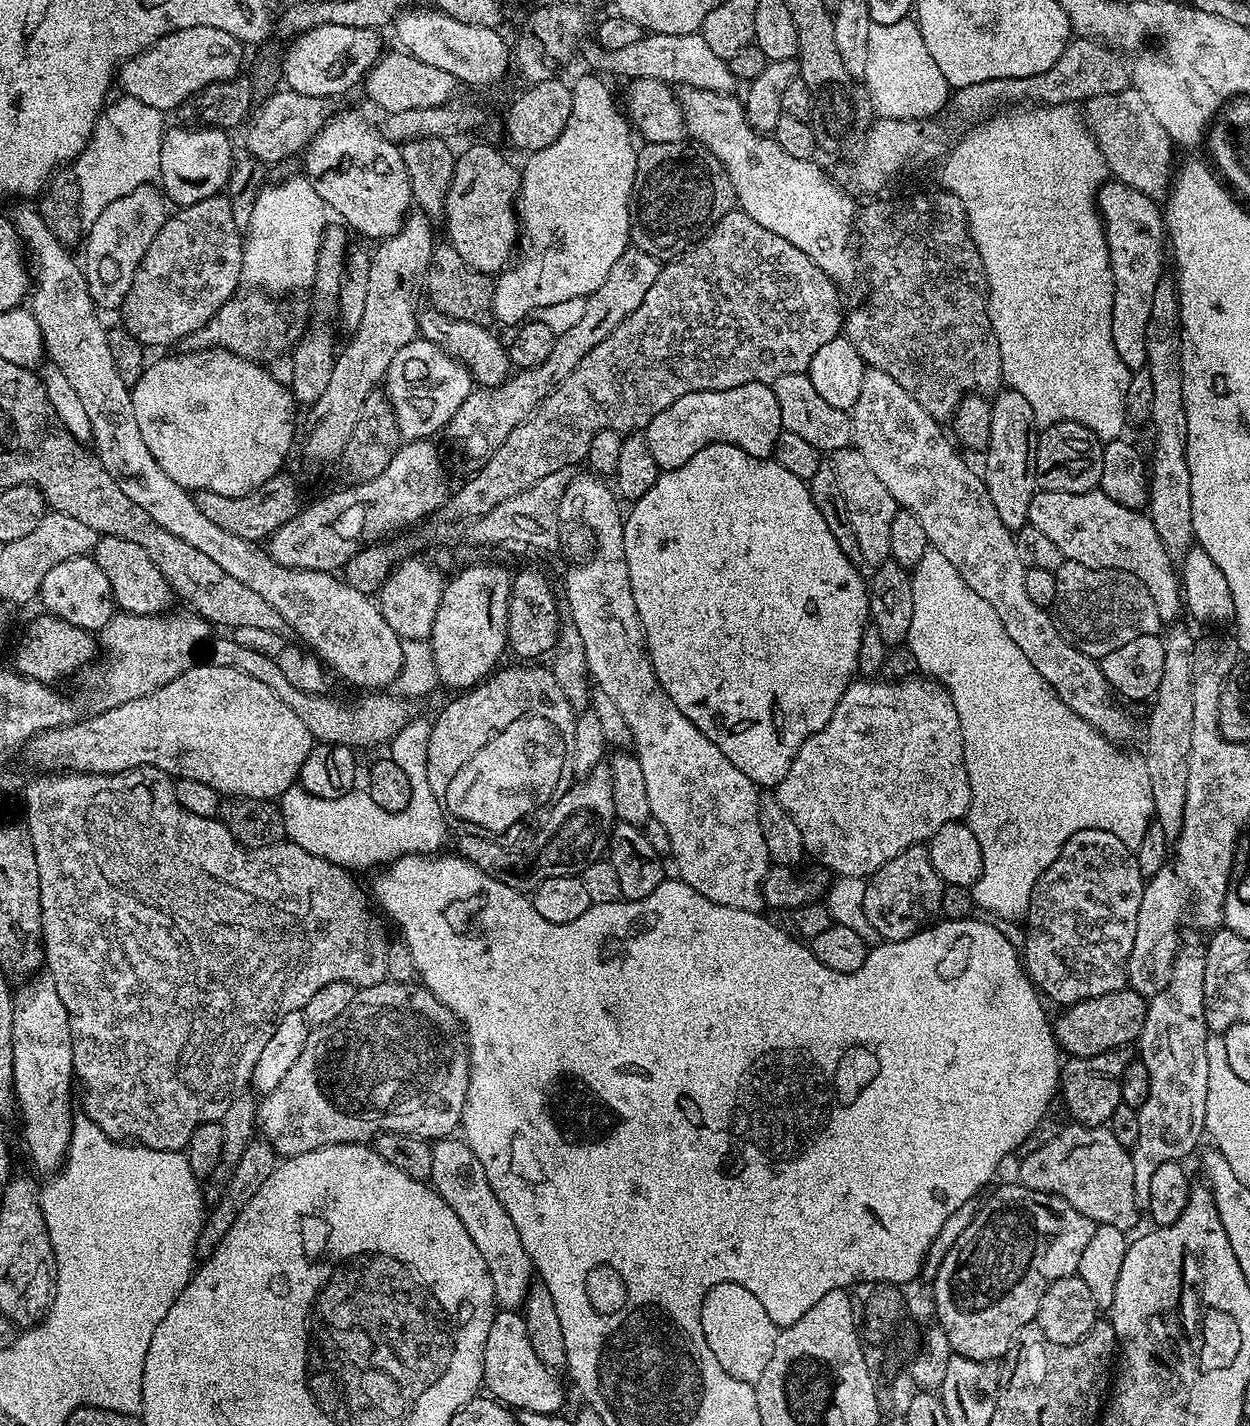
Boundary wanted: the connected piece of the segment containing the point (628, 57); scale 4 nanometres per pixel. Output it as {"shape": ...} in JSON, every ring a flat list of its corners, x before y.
{"shape":[[653,32,645,35,643,40,634,42,634,46,621,48,606,48,599,42,588,44,584,48,584,60,591,71,596,74,613,72,616,76,628,76,629,81,638,78,654,78,663,80,669,86,683,86,684,88,701,88,711,92,725,94,733,91,738,82,730,74,728,61,725,57,714,54,710,46,706,46,700,32,690,34,662,34]]}

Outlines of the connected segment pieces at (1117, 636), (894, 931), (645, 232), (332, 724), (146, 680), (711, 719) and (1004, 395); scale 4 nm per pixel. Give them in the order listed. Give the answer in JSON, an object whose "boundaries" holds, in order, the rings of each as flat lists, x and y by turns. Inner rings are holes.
{"boundaries":[[[1065,562,1056,572,1058,594,1054,594,1051,611,1056,628,1082,654,1101,657,1134,642,1134,638,1160,636,1162,621,1150,590,1134,578,1134,574,1119,572,1113,568,1091,568]],[[917,846,898,853,886,866,867,877,864,909,870,926,881,941,905,940,920,931,939,913,944,881,934,870,927,847]],[[681,142,679,144,650,144,645,143,636,154,636,173,634,174,634,186,632,187,632,234,631,243,646,254,650,254,656,260,661,262,671,262,676,259,682,252,687,252,700,237,705,236,717,222,720,221,727,212,733,211,736,204,736,192,732,188,730,178,726,174,726,170,718,162,718,158,714,158,714,154,710,154,710,150,706,150,702,145,695,142]],[[237,640,211,641,212,656,210,663,214,666,226,666,226,670,238,670,238,674,250,674,250,678,258,678,278,698,278,702,286,702,294,715,303,722,306,730,310,730,313,741,322,744,341,744,353,750,372,748,375,744,387,745,417,715,417,706,411,699,404,699,395,694,364,694,361,700,353,704,343,704,329,694,319,692,306,692,290,686,286,674,278,667,278,662,266,654,257,654,254,650,241,646],[388,695,388,696,384,696]],[[120,610,113,614,107,626,100,629,98,633,99,647,103,649,103,652,105,648,104,662,100,666,95,665,90,670,93,670,91,673,86,670,80,676,84,681,90,681,80,694,80,700,84,703,86,710,85,713,105,712,114,706,122,706,122,702,130,702,134,698,150,694,154,690,166,686,166,682,178,678,187,668,192,667,194,663,192,651,204,639,206,639,205,641,209,639,210,625,207,620,203,620,195,612,191,610,183,611,173,611,171,614,161,614,159,616,136,616,127,610]],[[711,444,698,450,698,454,694,454,694,458,690,458,682,466,661,471,654,486,650,486,650,490,646,490,646,494,642,494,642,498,634,501,629,508,632,509,629,512,627,509,623,521,624,553,626,554,626,566,630,570,630,590,634,590,634,606,638,610,640,625,644,628,644,642,648,649,648,657,658,682,662,682,662,690,666,690,666,694,670,694,674,706,678,706,678,710,682,710,682,714,686,714,686,718,690,718,690,722,694,722,694,726,698,726,698,730,702,730,702,734,706,734,706,738,710,738,710,742,714,742,714,746,718,746,718,750,722,750,722,754,726,754,726,758,730,758,730,762,734,762,734,766,738,766,738,770,742,770,742,774,746,774,746,778,750,778,752,783,761,789,775,789,776,785,782,782,782,778,786,778,786,770,790,770,790,762,794,762,800,747,814,734,818,734,818,730,822,730,822,726,826,726,826,722,830,722,830,714,834,714,842,694,846,694,846,690,851,686,853,680,857,679,858,650,862,646,864,629,870,624,868,585,865,577,860,577,860,572,856,569,857,565,844,553,842,546,838,546,834,534,830,534,830,526,826,526,822,514,818,514,818,506,814,506,814,498,810,494,808,484,794,478,794,474,790,474,790,470,778,466,776,459,751,456,746,454,746,450,733,444]],[[1000,390,991,397,990,436,986,451,983,453,984,468,982,479,990,494,990,502,994,502,994,510,998,510,998,518,1002,518,1002,526,1013,530,1024,527,1028,523,1028,511,1036,487,1036,461,1034,459,1034,421,1030,402,1022,398,1022,394,1011,390]]]}

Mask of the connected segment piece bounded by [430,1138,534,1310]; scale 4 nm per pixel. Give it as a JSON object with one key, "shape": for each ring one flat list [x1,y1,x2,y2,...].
{"shape":[[445,1138,432,1144,430,1184,446,1202,446,1206,458,1214,462,1226,466,1226,466,1234,470,1234,474,1246,478,1246,482,1253,486,1270,490,1270,490,1282,494,1282,497,1305,504,1310,519,1309,526,1298,528,1287,534,1282,532,1259,522,1246,522,1238,518,1238,514,1222,510,1222,510,1214,506,1214,502,1202,498,1202,498,1194,490,1190,482,1162,478,1162,467,1142,460,1138]]}

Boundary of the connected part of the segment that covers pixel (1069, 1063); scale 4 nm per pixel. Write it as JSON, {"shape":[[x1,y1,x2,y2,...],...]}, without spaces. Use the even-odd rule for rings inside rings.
{"shape":[[1127,1047,1115,1048,1093,1056,1073,1056,1063,1061,1060,1069,1058,1096,1064,1099,1064,1108,1078,1124,1089,1124,1095,1128,1107,1125,1120,1102,1120,1079,1122,1070,1134,1056]]}

